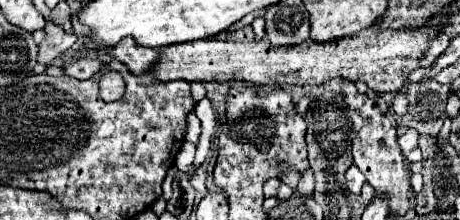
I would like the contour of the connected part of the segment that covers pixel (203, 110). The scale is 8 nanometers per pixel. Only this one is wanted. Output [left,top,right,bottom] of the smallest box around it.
[189,100,217,178]

